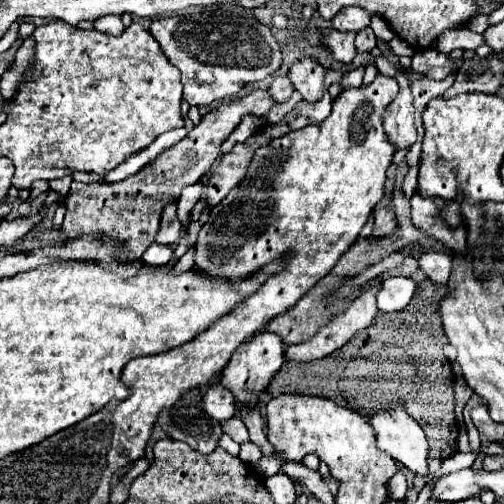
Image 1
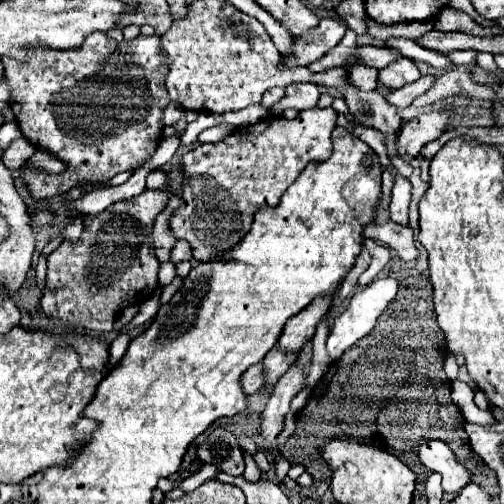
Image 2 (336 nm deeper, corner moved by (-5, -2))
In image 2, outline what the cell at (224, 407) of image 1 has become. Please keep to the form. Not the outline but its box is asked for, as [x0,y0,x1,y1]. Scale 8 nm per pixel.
[240,363,264,395]

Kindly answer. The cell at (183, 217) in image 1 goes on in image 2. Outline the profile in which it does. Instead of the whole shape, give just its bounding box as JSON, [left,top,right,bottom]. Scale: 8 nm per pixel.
[172,239,192,261]

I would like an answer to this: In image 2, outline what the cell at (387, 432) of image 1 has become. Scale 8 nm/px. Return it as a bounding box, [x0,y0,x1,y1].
[418,439,470,493]

